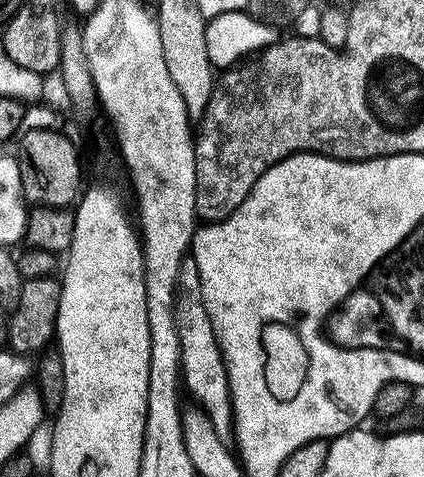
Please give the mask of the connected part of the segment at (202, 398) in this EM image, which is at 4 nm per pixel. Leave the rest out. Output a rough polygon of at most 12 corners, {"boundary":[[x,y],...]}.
{"boundary":[[182,264],[176,323],[185,390],[223,439],[234,427],[226,360],[200,267]]}

